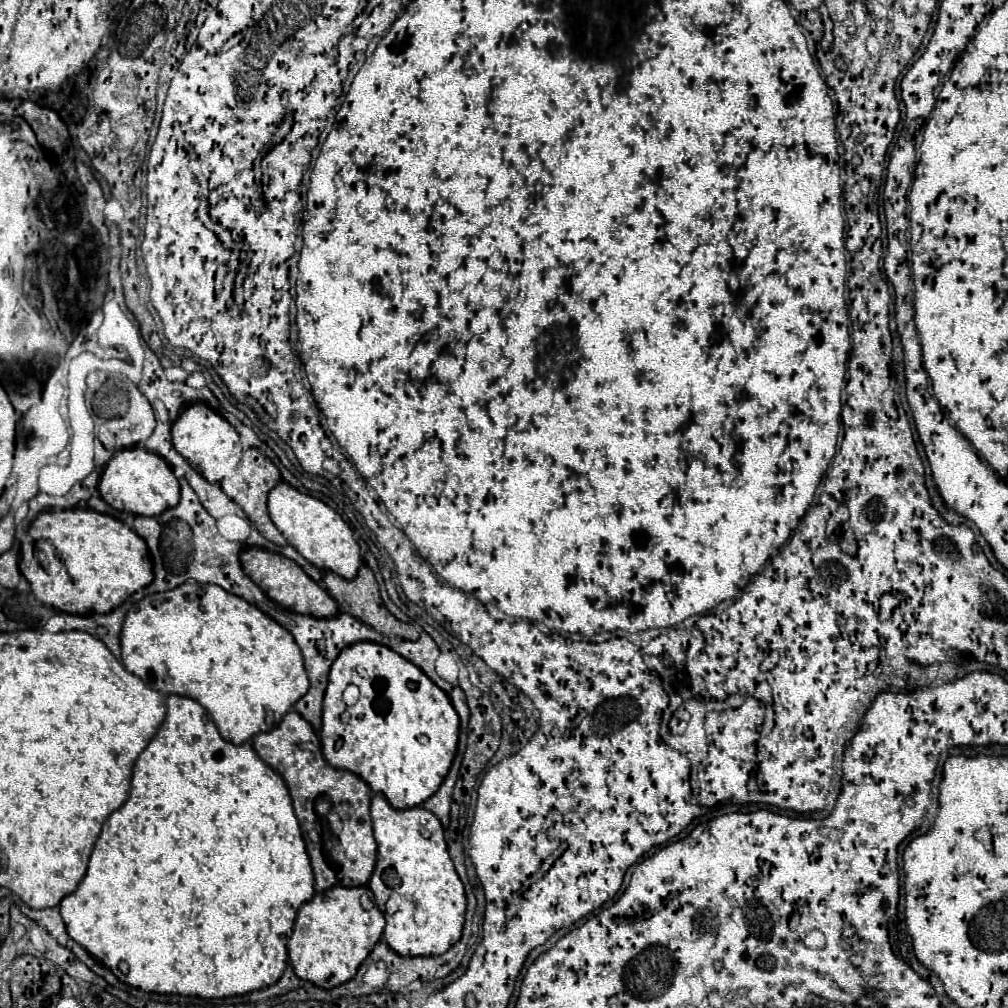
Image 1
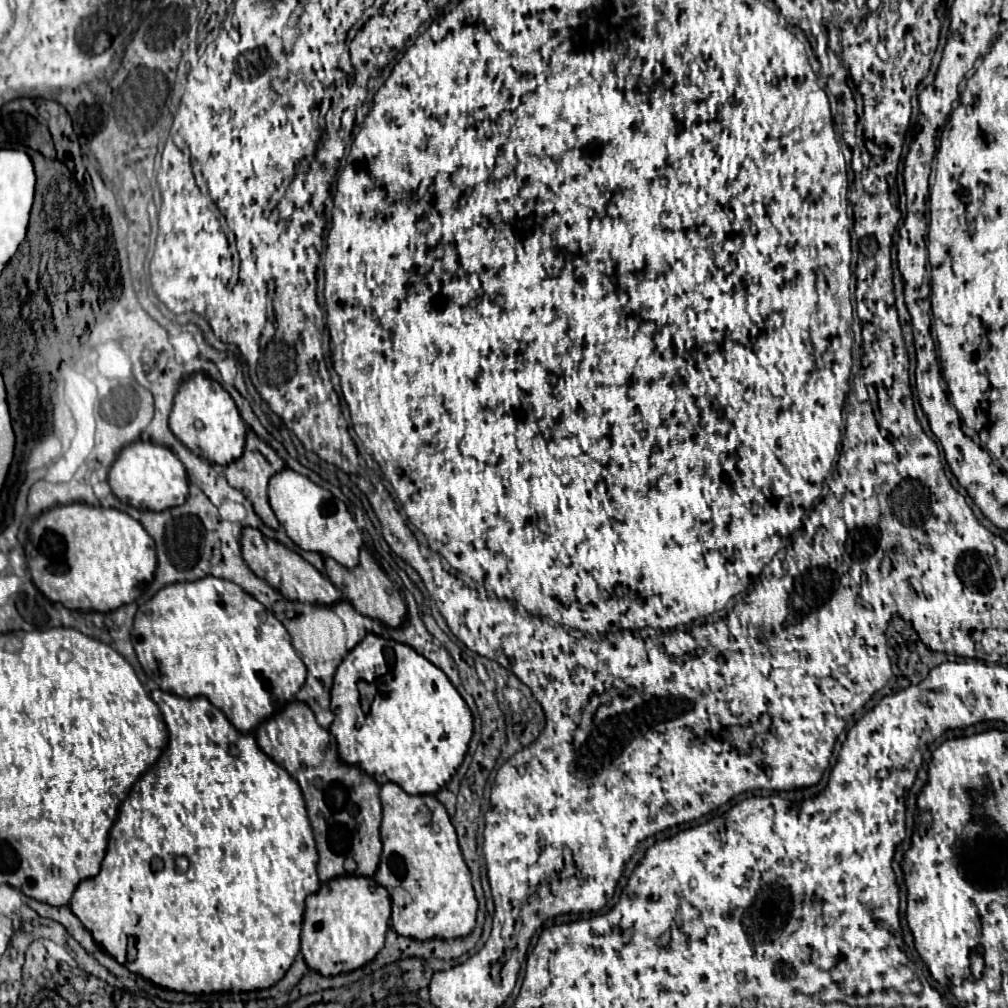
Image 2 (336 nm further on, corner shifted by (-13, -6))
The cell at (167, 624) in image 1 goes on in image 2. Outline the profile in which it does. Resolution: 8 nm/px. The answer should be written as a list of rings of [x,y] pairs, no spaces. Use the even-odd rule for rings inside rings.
[[[214,576],[194,582],[176,582],[174,586],[158,590],[136,612],[132,644],[144,672],[160,690],[180,698],[208,698],[244,734],[274,716],[286,702],[292,702],[306,680],[306,666],[294,652],[290,634],[282,622],[238,584]]]

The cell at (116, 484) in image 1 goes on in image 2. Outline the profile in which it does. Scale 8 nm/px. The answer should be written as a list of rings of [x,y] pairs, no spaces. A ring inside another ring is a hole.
[[[136,440],[122,448],[108,472],[108,482],[114,496],[138,510],[160,512],[172,506],[180,506],[188,496],[188,478],[180,458],[170,448],[144,440]]]

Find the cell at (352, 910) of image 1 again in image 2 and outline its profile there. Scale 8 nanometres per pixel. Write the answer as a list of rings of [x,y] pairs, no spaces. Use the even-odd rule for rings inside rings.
[[[346,874],[324,882],[318,892],[306,898],[306,912],[302,924],[302,954],[308,968],[320,972],[322,976],[338,976],[356,970],[370,962],[384,946],[384,934],[390,924],[390,896],[384,886],[378,886],[372,878]]]

